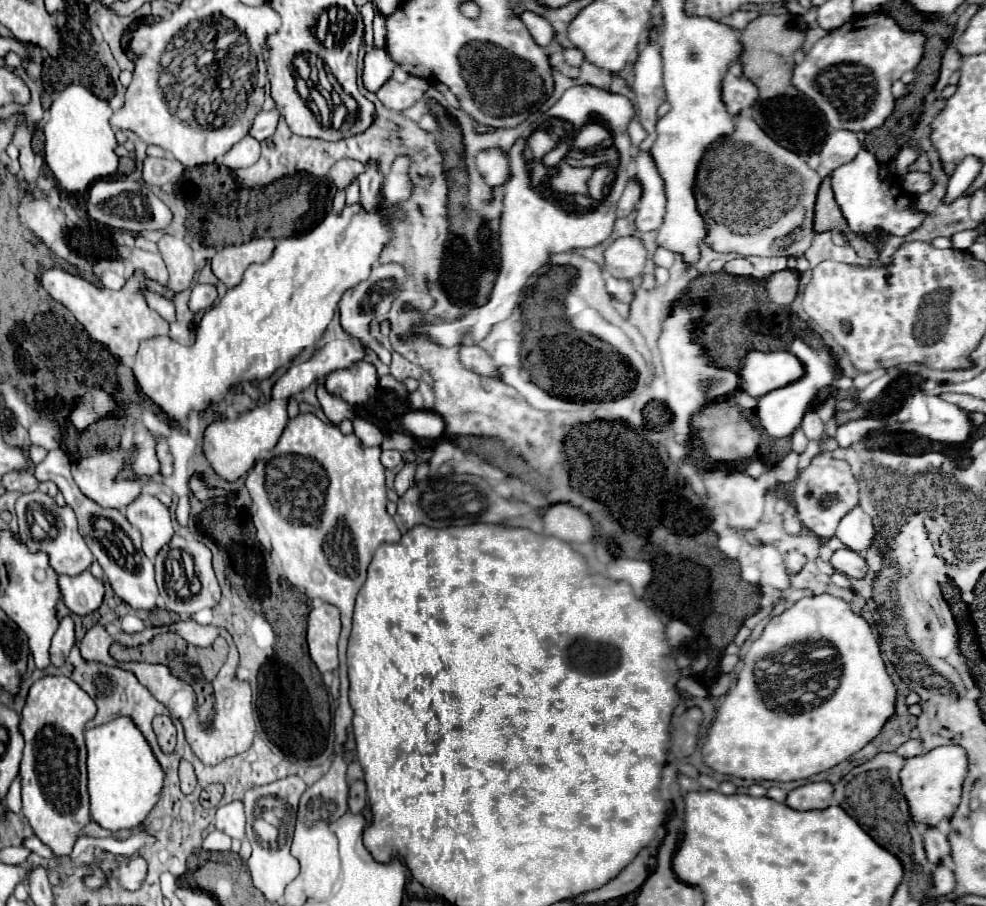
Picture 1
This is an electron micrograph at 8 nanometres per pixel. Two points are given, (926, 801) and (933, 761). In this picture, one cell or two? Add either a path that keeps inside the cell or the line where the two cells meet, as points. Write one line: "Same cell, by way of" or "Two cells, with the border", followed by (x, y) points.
Same cell, by way of (942, 781)

